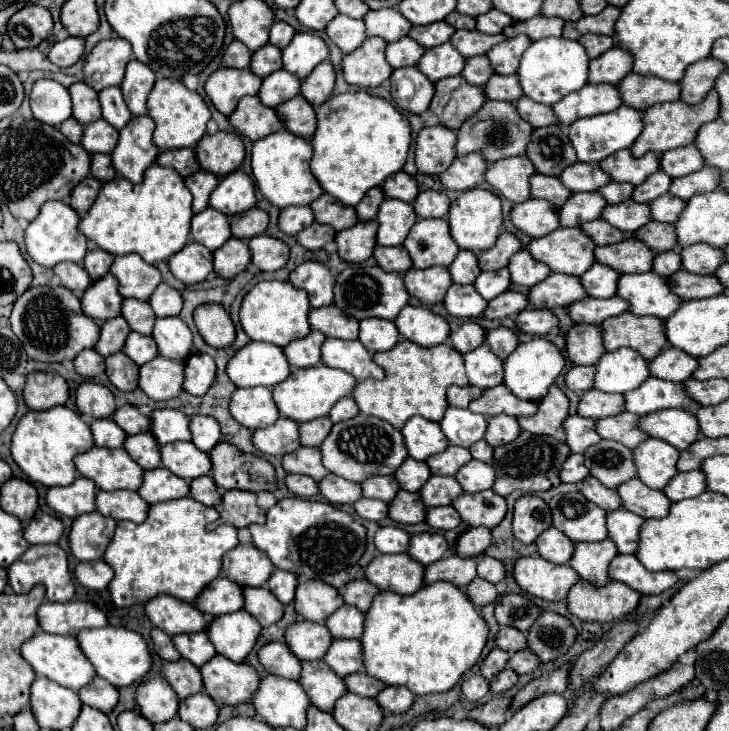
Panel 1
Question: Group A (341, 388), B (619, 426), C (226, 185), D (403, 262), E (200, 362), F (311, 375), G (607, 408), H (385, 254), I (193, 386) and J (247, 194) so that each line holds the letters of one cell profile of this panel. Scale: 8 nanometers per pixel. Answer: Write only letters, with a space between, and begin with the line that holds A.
A F
B
C J
D H
E I
G

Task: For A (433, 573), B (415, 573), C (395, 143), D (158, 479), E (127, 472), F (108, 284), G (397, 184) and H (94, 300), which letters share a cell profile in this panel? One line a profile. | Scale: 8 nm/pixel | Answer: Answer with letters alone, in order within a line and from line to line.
A
B
C
D
E
F H
G

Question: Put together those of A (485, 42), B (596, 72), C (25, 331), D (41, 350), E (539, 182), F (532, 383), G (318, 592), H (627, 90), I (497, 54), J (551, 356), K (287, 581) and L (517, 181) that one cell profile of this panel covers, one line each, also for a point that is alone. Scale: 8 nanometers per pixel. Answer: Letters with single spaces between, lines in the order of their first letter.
A
B
C D
E
F J
G
H
I
K
L

